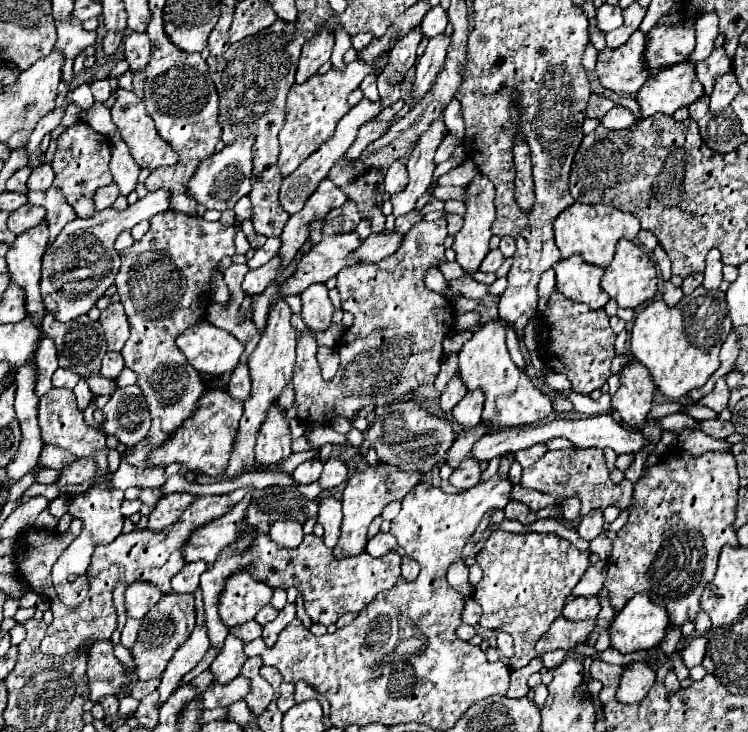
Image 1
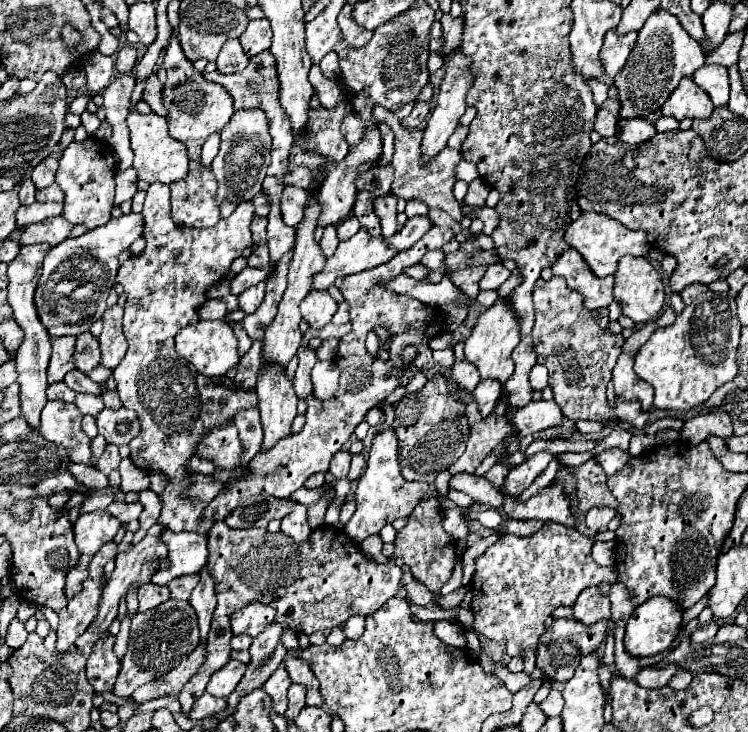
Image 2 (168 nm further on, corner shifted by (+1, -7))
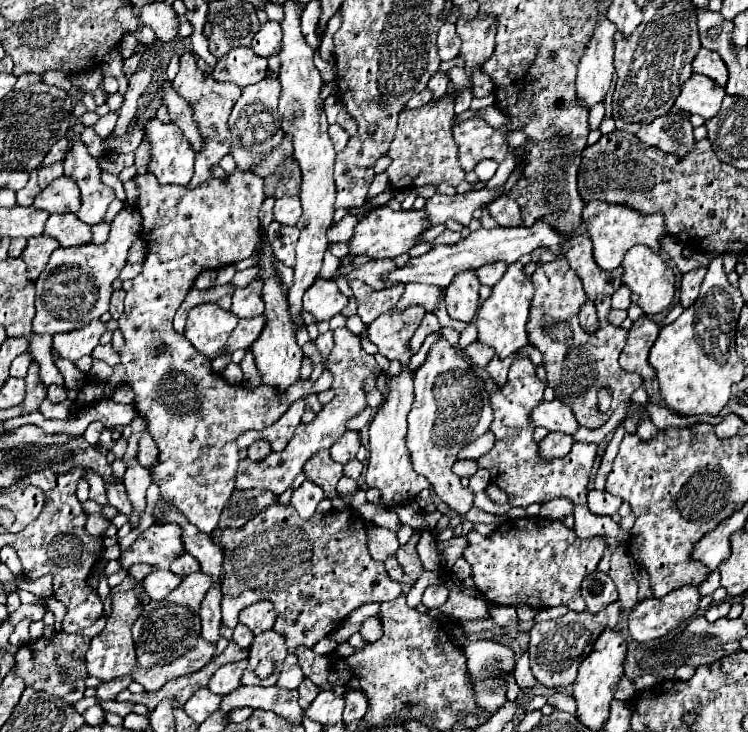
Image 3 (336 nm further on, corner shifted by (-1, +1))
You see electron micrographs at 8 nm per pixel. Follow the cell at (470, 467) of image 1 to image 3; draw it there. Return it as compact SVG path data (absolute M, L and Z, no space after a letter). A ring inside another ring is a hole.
M463 459L463 461L457 461L453 465L453 473L459 477L473 477L475 471L477 471L477 465L471 459Z

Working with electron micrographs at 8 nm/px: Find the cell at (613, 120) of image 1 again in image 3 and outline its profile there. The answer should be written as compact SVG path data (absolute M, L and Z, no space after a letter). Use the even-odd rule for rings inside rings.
M673 109L671 115L661 115L653 123L641 127L637 133L639 141L657 147L661 151L671 151L673 155L687 155L695 143L693 125L685 111Z

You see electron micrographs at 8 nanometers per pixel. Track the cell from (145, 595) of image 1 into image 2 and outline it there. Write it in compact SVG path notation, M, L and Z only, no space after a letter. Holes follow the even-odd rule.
M145 583L139 587L139 611L155 609L157 605L165 603L169 599L169 589L153 583Z

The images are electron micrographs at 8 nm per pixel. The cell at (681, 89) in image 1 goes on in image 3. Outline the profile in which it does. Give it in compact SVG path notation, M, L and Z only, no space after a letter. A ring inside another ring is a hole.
M693 73L689 81L683 83L675 107L679 107L685 113L697 113L703 119L711 119L713 115L717 115L723 95L725 95L723 87L719 87L705 75Z

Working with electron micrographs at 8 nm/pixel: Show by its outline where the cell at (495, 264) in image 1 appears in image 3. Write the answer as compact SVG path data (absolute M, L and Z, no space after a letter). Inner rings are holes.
M489 263L489 265L485 265L485 267L479 267L475 273L477 273L481 285L493 287L493 285L505 275L507 267L509 267L507 263Z

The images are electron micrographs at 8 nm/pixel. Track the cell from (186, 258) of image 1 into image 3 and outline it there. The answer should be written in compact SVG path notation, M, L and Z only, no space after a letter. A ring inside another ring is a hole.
M235 169L227 175L225 183L213 177L191 191L179 185L161 185L157 183L157 177L153 173L137 175L135 181L139 183L137 209L143 217L143 235L149 243L149 255L143 263L141 273L133 279L133 287L127 291L125 311L119 319L119 329L125 337L121 365L127 371L127 385L135 393L133 407L145 423L145 431L159 447L159 463L151 471L151 477L159 485L163 501L167 505L177 507L177 511L185 515L187 521L193 523L199 531L211 535L235 485L235 471L239 463L239 449L235 445L235 437L249 429L265 429L273 425L297 399L331 389L333 373L323 371L315 383L299 380L283 395L277 395L277 391L273 391L273 387L268 385L261 385L249 391L241 384L229 384L221 379L221 375L215 375L211 363L201 353L197 353L197 349L183 335L173 329L177 305L183 303L183 297L189 293L193 281L203 269L221 269L229 263L239 263L251 257L251 253L255 251L261 239L261 225L257 213L265 199L261 177Z

